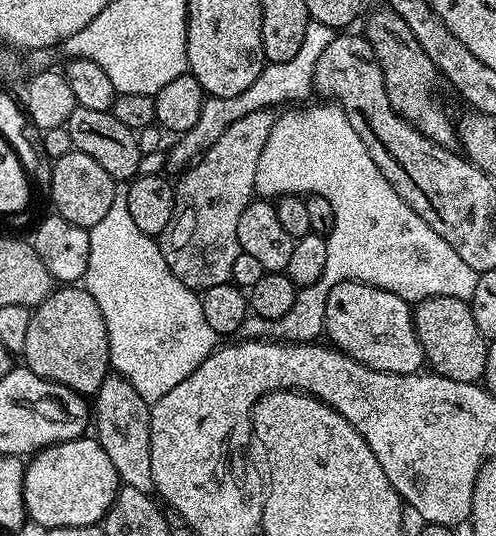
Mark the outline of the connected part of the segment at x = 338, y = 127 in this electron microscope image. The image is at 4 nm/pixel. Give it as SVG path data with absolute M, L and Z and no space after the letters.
M337 103L326 104L311 105L308 109L291 107L287 109L291 109L288 113L278 114L275 117L273 127L269 131L269 139L265 139L265 147L261 151L261 159L257 159L255 164L255 192L260 198L275 199L282 194L306 195L312 193L313 195L325 195L325 199L329 199L329 203L333 207L333 231L326 234L327 250L325 251L323 276L321 280L314 281L312 285L302 286L296 292L293 307L289 307L289 311L285 311L285 315L281 315L281 319L266 321L263 317L252 316L249 321L250 328L255 328L259 332L256 334L272 341L290 341L292 343L314 342L318 338L315 336L318 333L320 336L324 332L325 286L330 287L342 281L360 281L366 285L375 285L379 289L389 291L393 295L401 295L401 299L412 303L418 303L430 297L448 297L449 299L461 299L462 301L470 302L473 291L477 291L477 279L479 278L477 270L469 267L469 263L465 263L465 259L461 259L461 255L457 255L457 251L453 251L453 247L449 247L449 243L445 243L445 239L441 239L441 235L437 235L437 231L433 231L433 227L429 227L429 223L425 223L425 219L421 219L421 215L417 215L417 211L413 211L413 207L409 207L409 203L405 203L405 199L401 199L401 195L397 195L397 191L393 191L389 179L385 179L385 175L381 175L381 171L375 166L373 159L369 156L369 151L365 151L365 143L361 143L361 135L357 135L357 131L353 131L353 123L349 123L343 108Z

